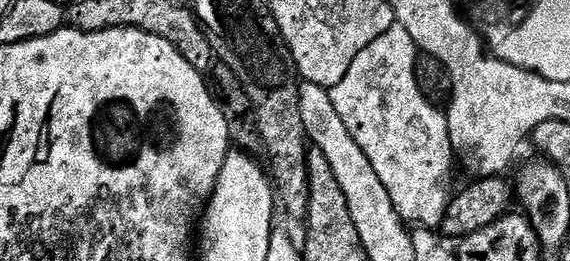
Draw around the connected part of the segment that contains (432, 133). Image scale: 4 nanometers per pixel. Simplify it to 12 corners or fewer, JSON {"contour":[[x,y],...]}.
{"contour":[[399,23],[330,90],[400,218],[440,227],[454,154]]}

